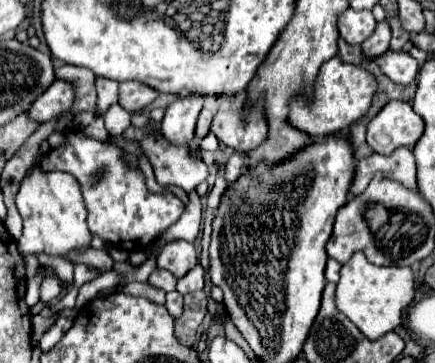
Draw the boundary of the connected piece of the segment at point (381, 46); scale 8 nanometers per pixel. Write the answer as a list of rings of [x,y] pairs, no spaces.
[[[384,19],[384,21],[380,21],[380,23],[376,25],[376,29],[374,29],[374,33],[368,37],[368,41],[362,43],[362,49],[364,49],[364,53],[366,53],[364,63],[370,61],[370,59],[374,59],[378,53],[388,51],[388,47],[390,47],[390,37],[392,37],[392,29],[390,29],[388,21]]]

